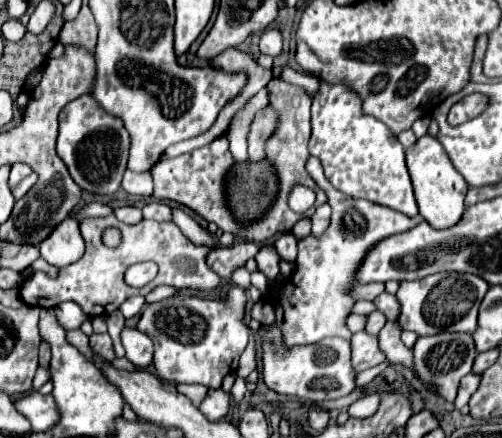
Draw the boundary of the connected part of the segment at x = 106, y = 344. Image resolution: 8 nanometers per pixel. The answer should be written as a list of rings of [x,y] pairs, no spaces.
[[[92,334],[90,336],[90,346],[100,354],[104,356],[106,360],[114,360],[114,350],[112,350],[112,340],[108,334]]]

